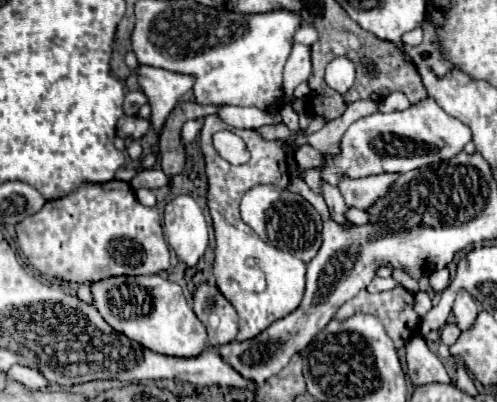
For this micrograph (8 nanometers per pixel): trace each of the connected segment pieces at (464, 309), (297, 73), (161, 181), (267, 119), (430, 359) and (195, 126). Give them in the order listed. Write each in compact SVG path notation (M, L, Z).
M460 290L460 292L456 294L452 314L454 314L456 326L458 326L462 332L466 332L466 330L472 328L472 324L476 322L478 304L476 304L476 300L474 300L466 290Z
M296 44L292 48L292 54L286 62L284 68L284 92L288 96L288 100L294 100L292 92L300 82L306 82L312 74L312 54L310 54L310 46L306 44Z
M150 168L150 170L140 170L136 172L136 176L130 180L130 186L134 190L138 188L162 188L168 184L168 176L162 172L162 170L156 170L156 168Z
M230 104L218 106L216 114L220 116L220 120L224 120L232 128L258 128L264 124L280 122L280 114L268 114L258 108L240 108Z
M412 338L406 344L406 362L408 362L408 376L414 386L424 386L432 382L450 384L450 376L442 364L442 360L430 352L422 338Z
M190 120L190 122L186 122L186 124L182 126L182 140L184 140L186 144L192 142L192 140L198 136L200 128L202 128L202 124L200 124L198 120Z

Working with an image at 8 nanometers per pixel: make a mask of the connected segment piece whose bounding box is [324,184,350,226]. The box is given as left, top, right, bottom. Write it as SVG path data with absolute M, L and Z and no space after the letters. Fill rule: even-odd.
M324 184L324 200L326 200L326 204L328 204L328 210L332 212L332 218L334 218L338 224L348 226L348 224L350 224L350 220L346 218L348 206L344 204L344 198L342 198L340 190L336 190L334 186Z

